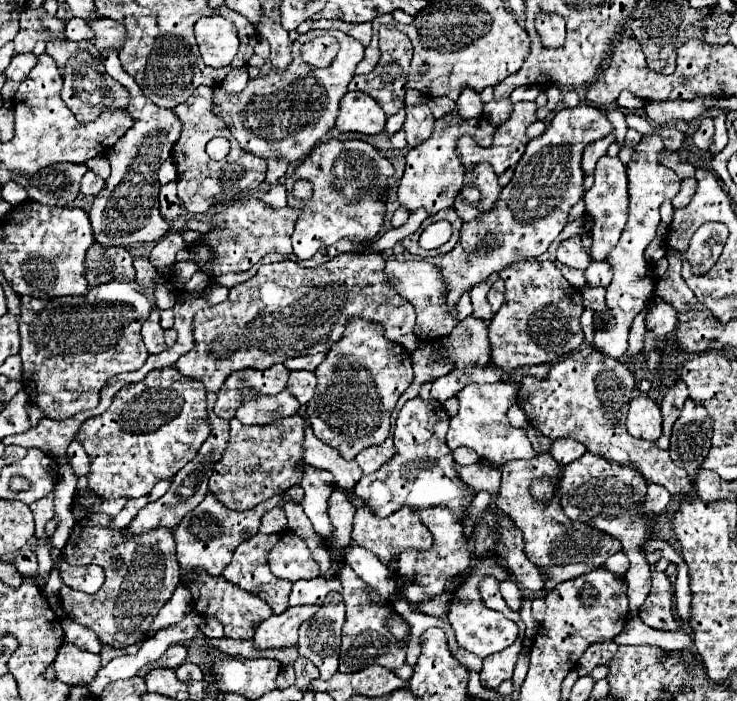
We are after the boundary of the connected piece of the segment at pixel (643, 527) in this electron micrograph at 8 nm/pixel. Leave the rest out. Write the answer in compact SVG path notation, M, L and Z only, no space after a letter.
M587 452L579 460L563 466L559 494L561 494L561 508L567 518L585 522L585 524L621 540L623 552L627 554L627 558L631 562L625 582L627 582L629 612L635 614L651 590L651 568L645 560L645 554L641 552L641 542L651 538L651 524L653 524L653 520L649 516L645 516L645 512L643 512L643 502L647 496L647 482L643 478L639 478L637 470L629 470L627 466L611 464L603 458Z

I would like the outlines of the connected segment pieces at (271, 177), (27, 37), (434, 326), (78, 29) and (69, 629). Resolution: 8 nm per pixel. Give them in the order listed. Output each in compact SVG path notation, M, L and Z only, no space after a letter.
M269 158L267 164L269 164L269 168L267 168L267 178L265 178L265 182L267 182L267 184L277 184L277 182L285 176L285 172L287 172L287 168L289 168L289 162L283 160L283 158Z
M27 8L21 14L21 30L13 40L15 54L31 52L39 40L61 40L61 28L65 28L65 22L57 16L49 16L43 8Z
M389 260L385 266L385 274L391 282L391 286L405 296L417 312L417 324L415 324L415 334L419 340L435 340L439 336L447 336L455 324L459 324L461 318L467 318L473 312L469 290L463 292L463 296L459 298L459 306L455 306L455 314L447 312L447 308L443 306L443 294L447 294L447 286L443 282L441 270L435 264L429 264L425 260L407 260L407 262L399 262L399 260Z
M71 18L67 22L67 38L69 40L87 40L91 38L91 26L83 22L81 18Z
M63 618L61 624L63 624L63 630L65 630L65 640L67 642L71 642L71 644L83 648L83 650L95 652L95 654L101 652L101 642L99 642L99 638L93 630L85 628L83 624L73 622L71 618Z

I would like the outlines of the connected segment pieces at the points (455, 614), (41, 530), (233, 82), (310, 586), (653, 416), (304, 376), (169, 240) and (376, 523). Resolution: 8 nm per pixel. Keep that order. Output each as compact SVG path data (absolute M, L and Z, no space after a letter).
M497 558L495 562L493 560L479 560L475 562L467 572L465 572L465 582L463 586L459 586L455 592L453 592L453 600L451 600L451 610L449 610L449 622L451 622L451 628L455 630L455 638L457 638L457 644L473 654L477 654L479 658L487 658L495 652L501 652L505 650L507 646L511 646L517 638L517 626L503 618L499 612L493 612L489 608L483 606L483 602L479 600L479 594L477 594L477 582L485 576L495 576L497 580L507 580L509 576L509 570L507 566L503 566L503 560Z
M51 492L51 494L47 494L43 500L37 500L37 502L31 506L31 512L33 512L33 516L35 516L35 530L37 530L35 534L37 534L39 538L43 538L43 540L47 540L47 536L45 536L45 522L55 516L53 498L55 498L55 494Z
M243 66L243 68L233 70L233 72L225 78L223 84L221 84L221 88L225 88L227 92L239 92L239 90L245 88L247 80L249 80L249 74L247 74L247 68Z
M319 576L313 580L299 580L293 584L291 596L295 596L295 602L323 602L329 592L343 592L337 576L331 576L331 578Z
M641 394L631 400L627 416L627 430L631 436L655 442L663 430L661 422L661 410L649 396Z
M295 370L289 374L289 382L287 382L287 390L299 400L301 406L305 406L313 394L315 394L315 386L317 386L317 378L313 372L307 370Z
M169 232L167 238L159 240L153 248L149 260L157 269L165 269L175 263L175 254L187 248L187 243L182 237L183 232Z
M367 506L359 508L355 514L355 524L353 524L353 540L357 544L361 544L363 548L369 548L371 552L375 552L379 556L379 560L385 562L385 566L389 566L393 572L397 572L397 566L399 566L397 560L403 550L407 550L407 548L429 550L433 544L431 532L421 522L417 510L411 510L405 506L403 506L403 510L397 510L395 514L391 514L391 518L375 518L371 514L371 508L367 508Z

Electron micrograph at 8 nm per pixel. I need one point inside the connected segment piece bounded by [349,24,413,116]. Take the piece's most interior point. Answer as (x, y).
(386, 83)

